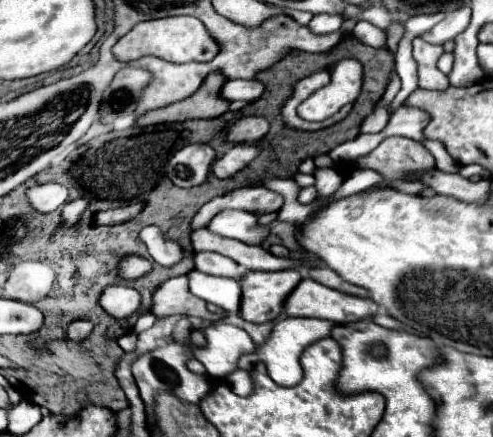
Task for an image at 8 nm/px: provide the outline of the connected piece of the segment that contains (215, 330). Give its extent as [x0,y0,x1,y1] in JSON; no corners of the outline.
[195,322,257,378]

